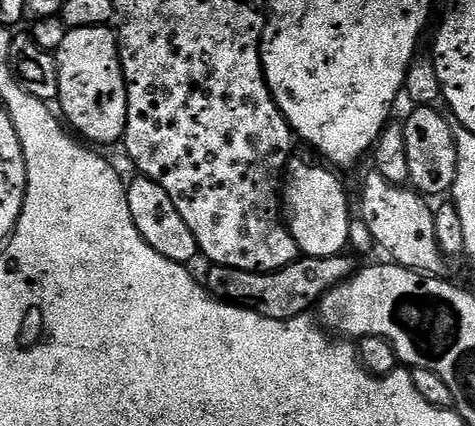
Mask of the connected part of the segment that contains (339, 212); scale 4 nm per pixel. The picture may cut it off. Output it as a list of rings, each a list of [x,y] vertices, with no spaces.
[[[294,156],[283,171],[283,217],[298,251],[307,258],[335,256],[350,245],[349,194],[337,175],[340,173],[317,162],[304,162]]]

